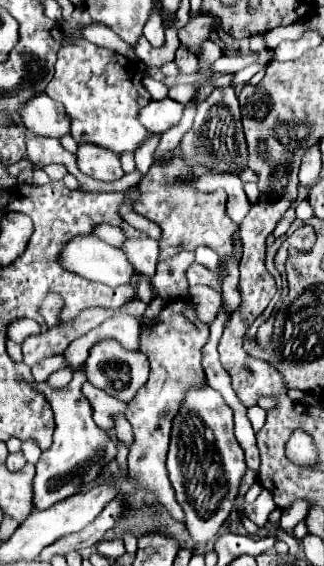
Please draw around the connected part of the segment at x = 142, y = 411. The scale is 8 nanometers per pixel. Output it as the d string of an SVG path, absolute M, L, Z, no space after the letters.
M183 299L169 303L153 323L149 323L147 327L141 327L139 349L149 357L151 371L149 371L149 381L129 401L129 407L127 407L127 413L125 413L127 421L133 425L133 433L135 433L135 443L129 451L129 479L135 479L141 487L153 491L159 497L159 501L167 507L171 517L175 521L183 523L183 525L185 525L185 513L181 511L179 503L175 503L175 491L169 483L167 469L165 469L165 455L169 451L169 433L171 433L171 427L173 427L173 419L175 419L177 411L181 409L181 399L185 399L185 391L197 389L197 387L207 383L205 371L201 367L201 349L207 343L207 339L209 339L209 325L199 319L195 305L191 301L183 301Z

